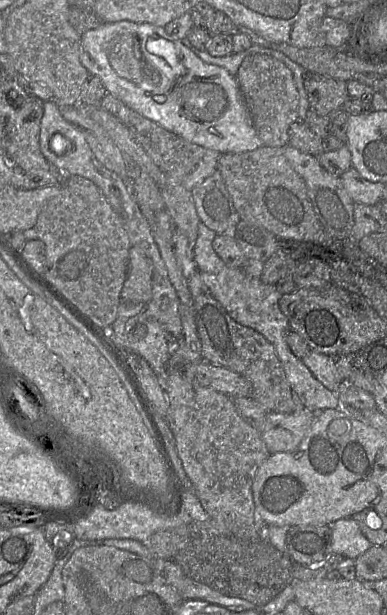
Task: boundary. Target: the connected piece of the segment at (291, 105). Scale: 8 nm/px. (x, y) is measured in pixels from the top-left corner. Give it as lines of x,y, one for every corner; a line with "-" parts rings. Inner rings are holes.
251,54
242,61
235,77
263,145
269,147
288,145
289,127
298,119
299,106
299,94
291,70
272,56

